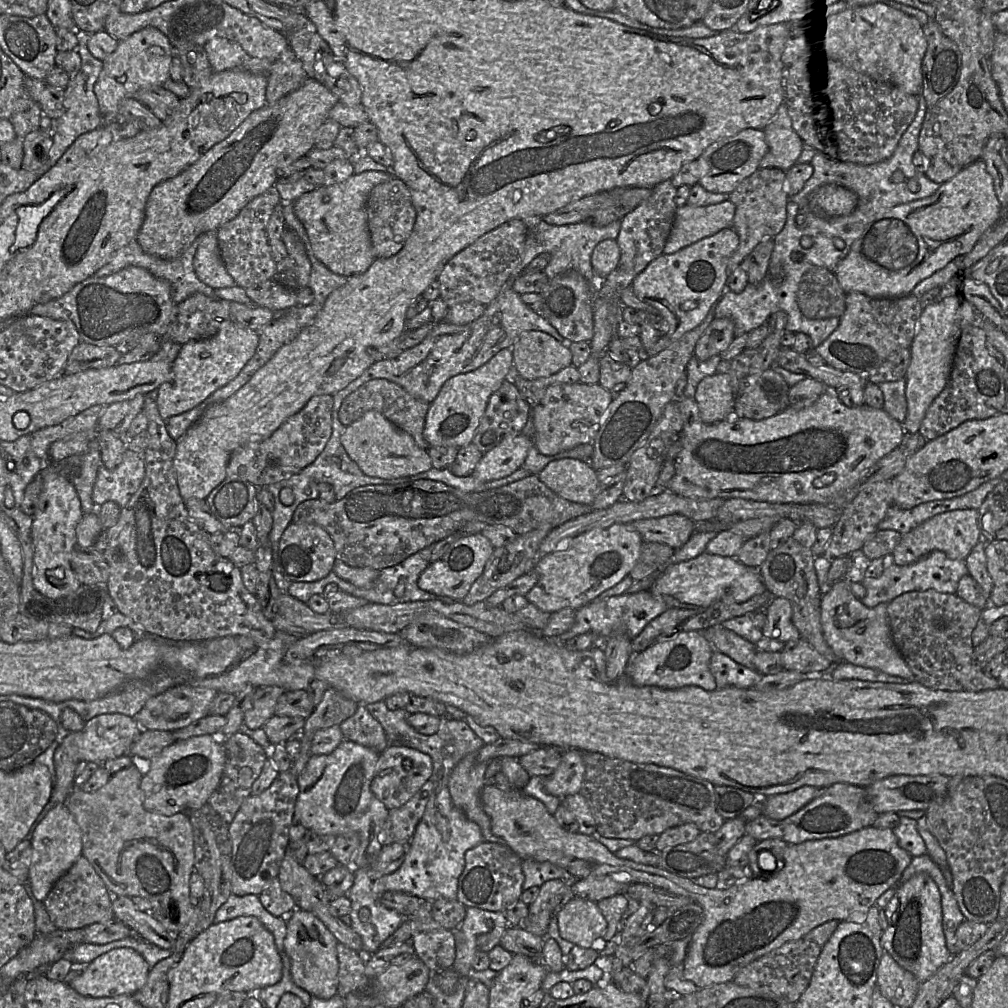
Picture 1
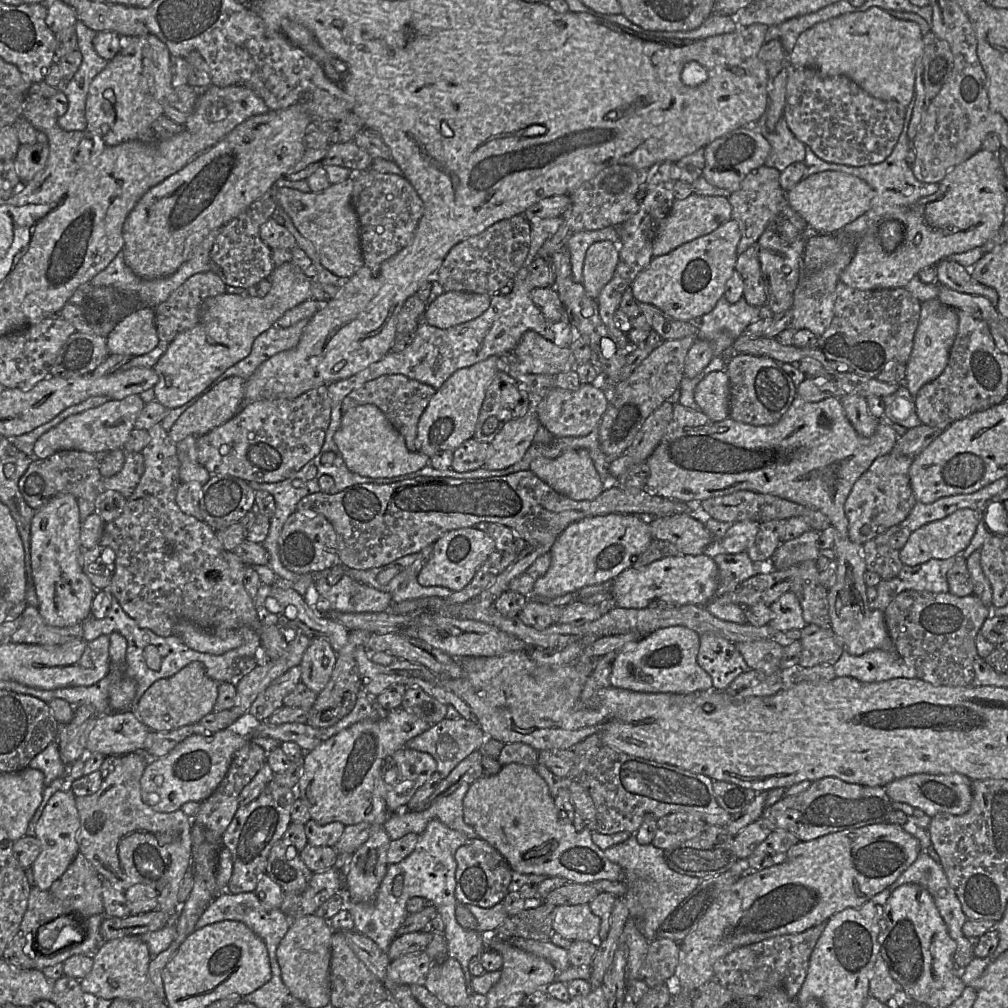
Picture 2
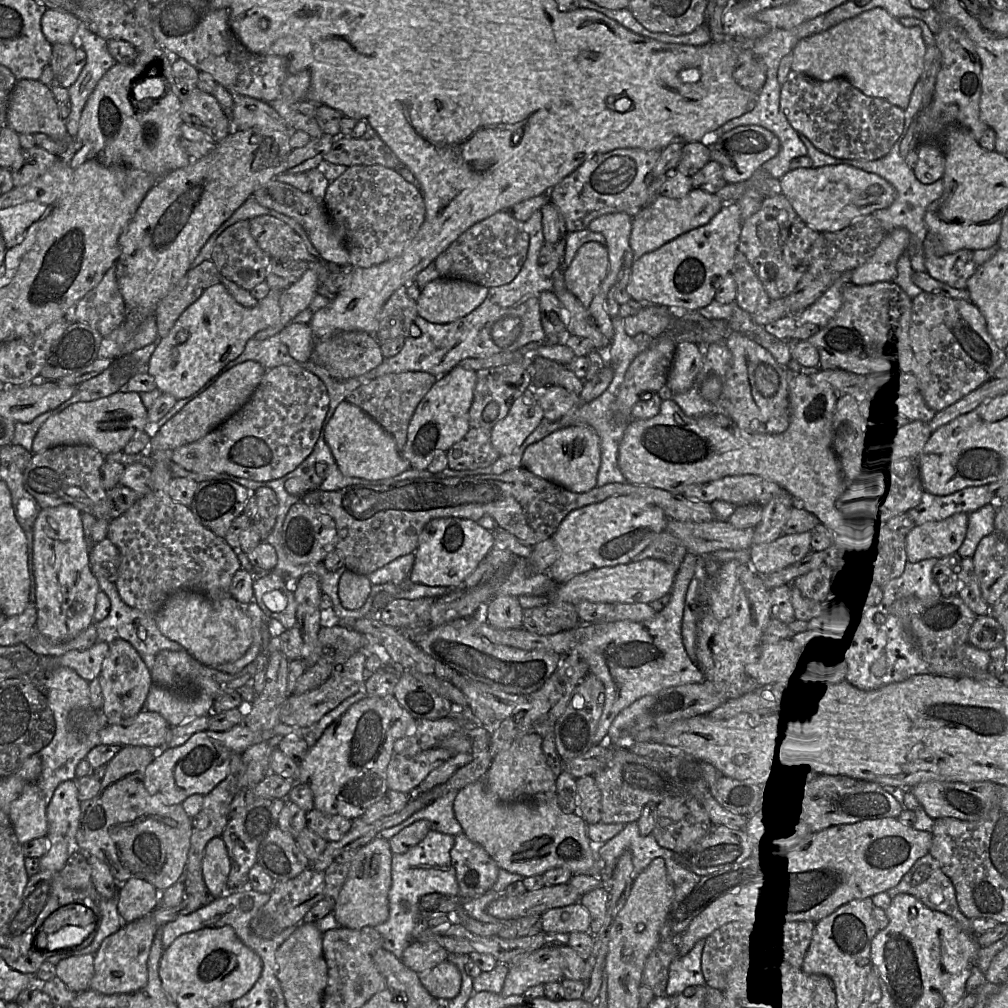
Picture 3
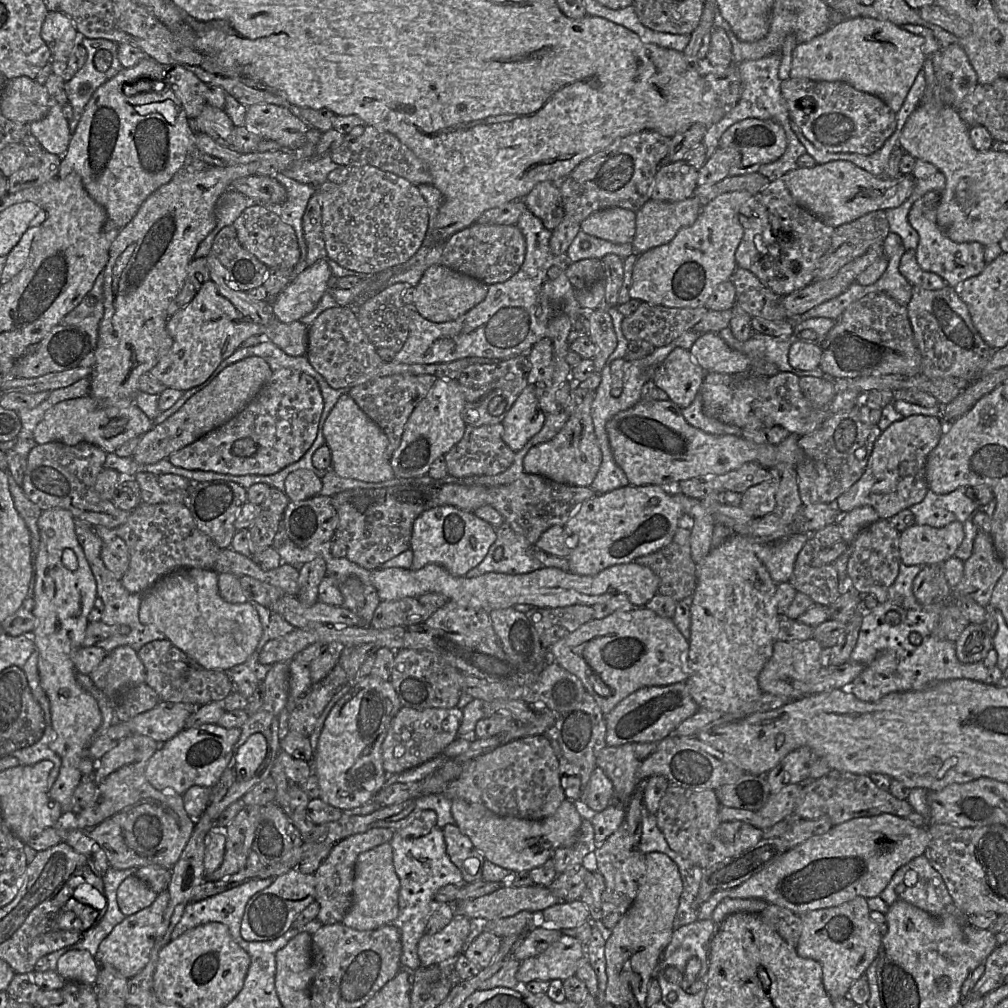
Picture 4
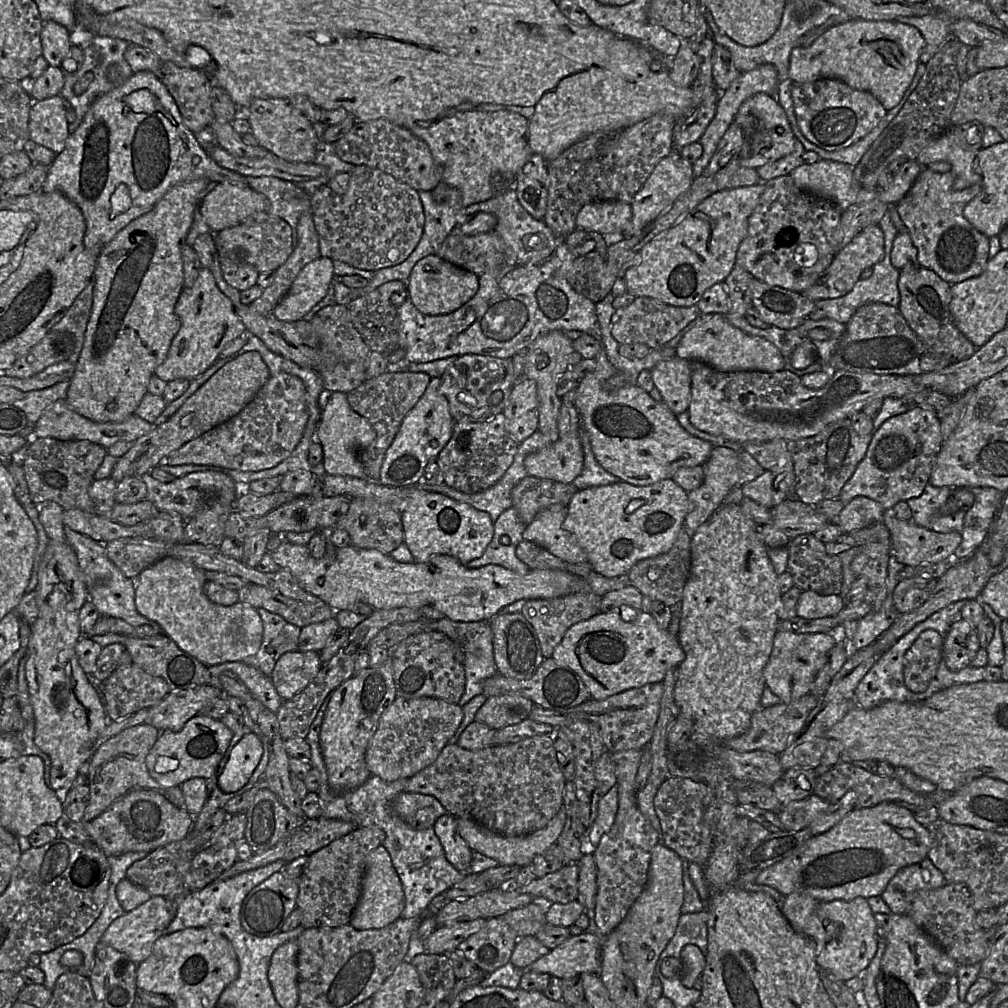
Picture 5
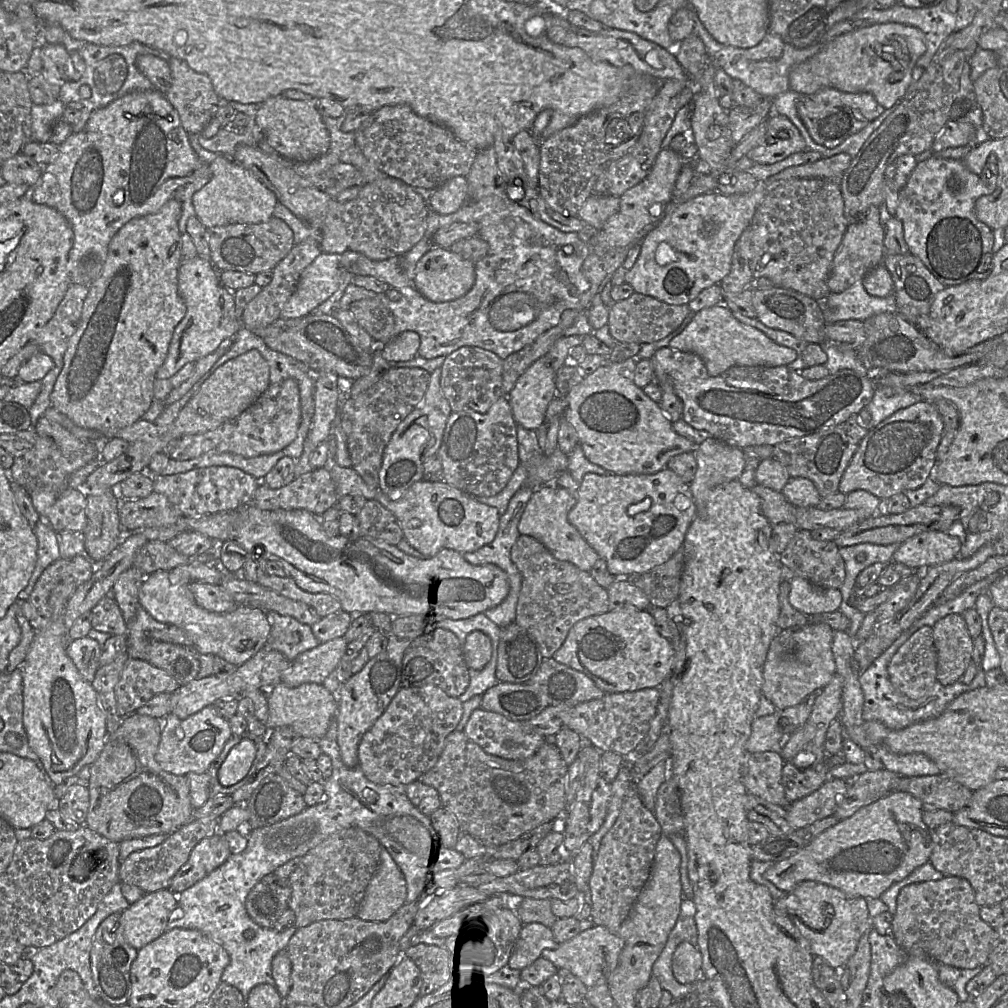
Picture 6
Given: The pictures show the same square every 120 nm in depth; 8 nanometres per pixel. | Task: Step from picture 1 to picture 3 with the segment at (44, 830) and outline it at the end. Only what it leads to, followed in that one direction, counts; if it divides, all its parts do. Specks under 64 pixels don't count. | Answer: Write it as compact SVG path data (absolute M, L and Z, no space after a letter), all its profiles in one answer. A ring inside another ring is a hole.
M76 779L60 783L47 804L48 850L39 859L40 871L59 873L76 848L80 801L77 797Z

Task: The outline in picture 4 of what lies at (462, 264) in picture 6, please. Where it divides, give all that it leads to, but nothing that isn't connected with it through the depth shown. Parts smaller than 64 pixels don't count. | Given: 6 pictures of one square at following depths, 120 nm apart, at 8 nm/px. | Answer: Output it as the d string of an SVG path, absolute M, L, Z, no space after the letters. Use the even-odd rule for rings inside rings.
M442 264L430 266L414 287L413 304L427 320L437 323L452 321L469 311L486 297L488 285Z

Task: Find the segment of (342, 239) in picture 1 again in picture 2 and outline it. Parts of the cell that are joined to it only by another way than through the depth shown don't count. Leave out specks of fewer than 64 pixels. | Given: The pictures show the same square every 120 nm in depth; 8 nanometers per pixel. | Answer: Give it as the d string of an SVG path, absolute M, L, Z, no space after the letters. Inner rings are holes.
M351 177L319 193L305 193L287 187L274 190L277 206L289 216L299 233L312 243L321 265L341 279L350 278L364 265L359 220L351 203L352 191Z

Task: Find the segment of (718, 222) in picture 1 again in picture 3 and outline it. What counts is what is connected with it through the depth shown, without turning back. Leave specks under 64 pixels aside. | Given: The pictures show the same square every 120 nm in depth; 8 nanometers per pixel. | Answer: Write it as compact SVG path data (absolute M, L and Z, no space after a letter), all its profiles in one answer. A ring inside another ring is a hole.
M695 188L679 199L657 196L633 217L630 235L630 249L633 257L640 258L679 235L707 224L724 204L716 194Z

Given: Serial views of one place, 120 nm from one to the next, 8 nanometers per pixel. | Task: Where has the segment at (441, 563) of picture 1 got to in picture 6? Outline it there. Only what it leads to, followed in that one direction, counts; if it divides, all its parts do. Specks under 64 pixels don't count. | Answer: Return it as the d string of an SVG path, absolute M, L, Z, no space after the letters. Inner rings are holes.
M326 453L326 466L323 466L321 468L324 468L331 483L332 483L332 488L334 493L336 494L337 497L342 497L347 494L357 494L365 498L366 500L375 500L379 502L382 506L384 506L387 510L389 510L397 519L399 526L403 532L403 537L404 539L418 552L420 552L425 558L430 558L434 555L436 555L439 551L443 549L451 549L456 552L459 552L460 554L468 553L468 552L474 552L481 548L484 545L487 545L493 541L493 539L496 536L496 533L498 531L499 527L499 519L500 519L500 514L497 511L496 508L488 506L486 504L480 503L479 501L476 500L475 497L472 497L459 489L447 484L445 481L442 482L425 482L423 480L420 480L418 482L415 482L412 484L406 491L405 493L400 497L398 500L391 500L387 495L385 495L378 487L370 487L368 486L352 469L346 468L346 467L341 467L337 464L328 464L327 465L327 453Z

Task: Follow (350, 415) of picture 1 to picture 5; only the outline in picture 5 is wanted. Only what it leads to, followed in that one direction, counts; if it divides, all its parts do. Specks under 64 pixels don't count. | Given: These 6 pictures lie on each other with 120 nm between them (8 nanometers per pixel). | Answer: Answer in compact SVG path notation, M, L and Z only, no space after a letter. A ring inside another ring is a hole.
M388 371L376 378L365 380L360 386L347 393L351 408L366 418L376 433L375 440L369 446L358 450L358 458L369 480L379 482L380 470L387 450L395 440L405 417L425 393L431 379L432 377L426 372Z

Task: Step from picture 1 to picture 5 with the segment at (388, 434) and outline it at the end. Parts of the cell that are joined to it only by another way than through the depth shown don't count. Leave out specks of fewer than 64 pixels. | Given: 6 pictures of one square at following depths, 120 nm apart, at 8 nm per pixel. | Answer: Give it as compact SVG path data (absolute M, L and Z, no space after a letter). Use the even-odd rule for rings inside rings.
M332 391L322 411L317 436L323 447L326 474L369 480L358 458L358 450L369 446L375 440L376 433L369 421L351 408L346 393Z

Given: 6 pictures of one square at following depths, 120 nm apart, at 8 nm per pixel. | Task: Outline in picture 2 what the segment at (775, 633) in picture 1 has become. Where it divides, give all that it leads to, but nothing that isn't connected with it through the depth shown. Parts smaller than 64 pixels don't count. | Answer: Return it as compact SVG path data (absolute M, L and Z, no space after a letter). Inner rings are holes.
M790 590L769 605L772 619L769 625L779 632L791 629L802 630L806 623L802 617L802 609L796 595Z

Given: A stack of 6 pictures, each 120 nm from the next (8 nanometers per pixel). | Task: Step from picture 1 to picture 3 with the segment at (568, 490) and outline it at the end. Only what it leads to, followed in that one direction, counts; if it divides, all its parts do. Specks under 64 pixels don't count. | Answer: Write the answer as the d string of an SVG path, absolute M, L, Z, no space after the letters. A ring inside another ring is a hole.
M587 425L569 426L553 432L528 446L521 459L522 468L573 493L586 493L597 487L600 464L600 439Z

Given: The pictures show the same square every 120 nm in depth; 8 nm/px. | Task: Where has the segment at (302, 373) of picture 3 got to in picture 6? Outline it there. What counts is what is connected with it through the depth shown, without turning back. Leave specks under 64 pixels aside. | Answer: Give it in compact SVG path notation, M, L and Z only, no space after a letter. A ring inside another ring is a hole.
M293 378L285 379L268 388L238 417L217 428L195 435L185 435L170 441L161 452L178 461L190 460L203 454L232 453L246 458L279 452L297 437L301 421L300 389Z

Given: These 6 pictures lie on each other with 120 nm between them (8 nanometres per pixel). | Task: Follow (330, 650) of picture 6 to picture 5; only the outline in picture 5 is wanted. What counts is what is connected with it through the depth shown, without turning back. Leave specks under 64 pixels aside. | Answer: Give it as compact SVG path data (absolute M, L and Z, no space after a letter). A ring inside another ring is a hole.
M286 653L279 659L271 679L281 698L289 701L315 680L323 666L321 653Z

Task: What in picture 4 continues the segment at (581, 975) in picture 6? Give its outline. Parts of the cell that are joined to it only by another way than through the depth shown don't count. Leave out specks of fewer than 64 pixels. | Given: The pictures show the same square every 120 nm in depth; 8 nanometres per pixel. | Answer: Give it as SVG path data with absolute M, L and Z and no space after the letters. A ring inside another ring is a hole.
M562 935L543 952L520 962L516 979L524 985L534 980L565 980L574 976L586 949L574 936Z

